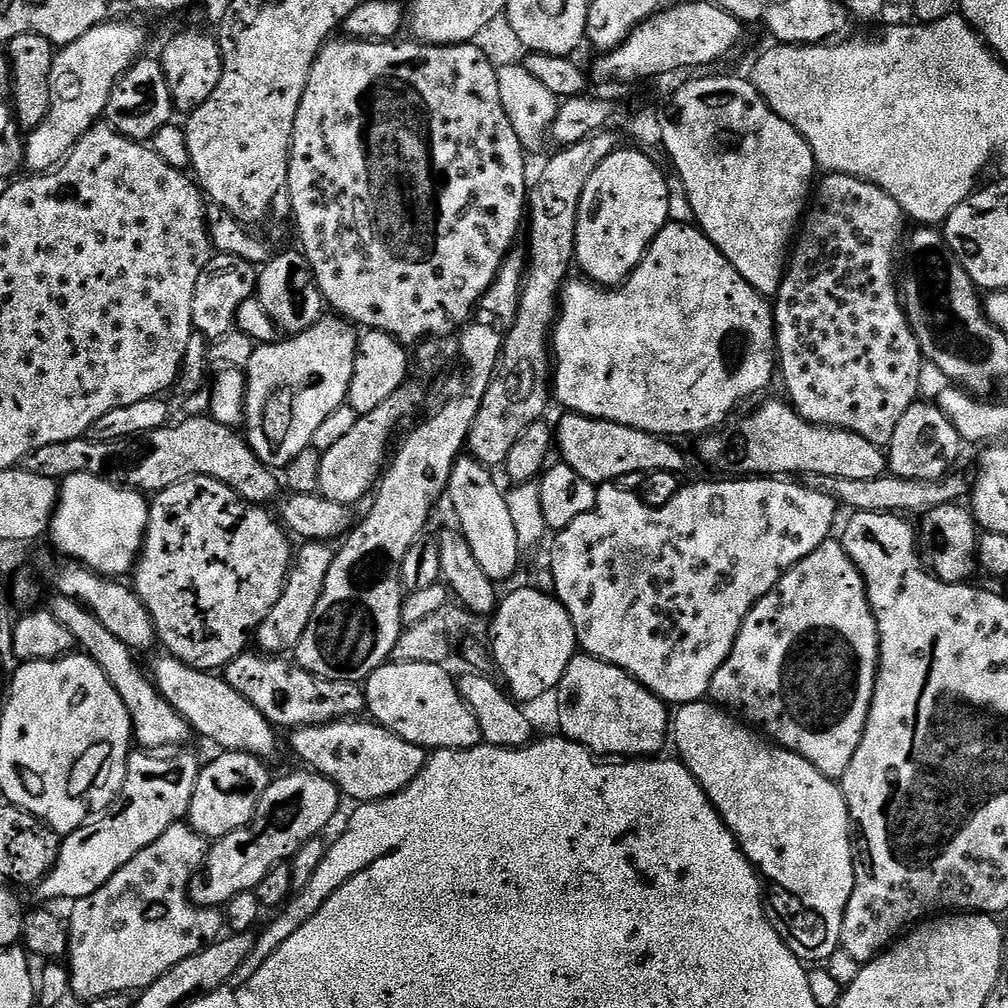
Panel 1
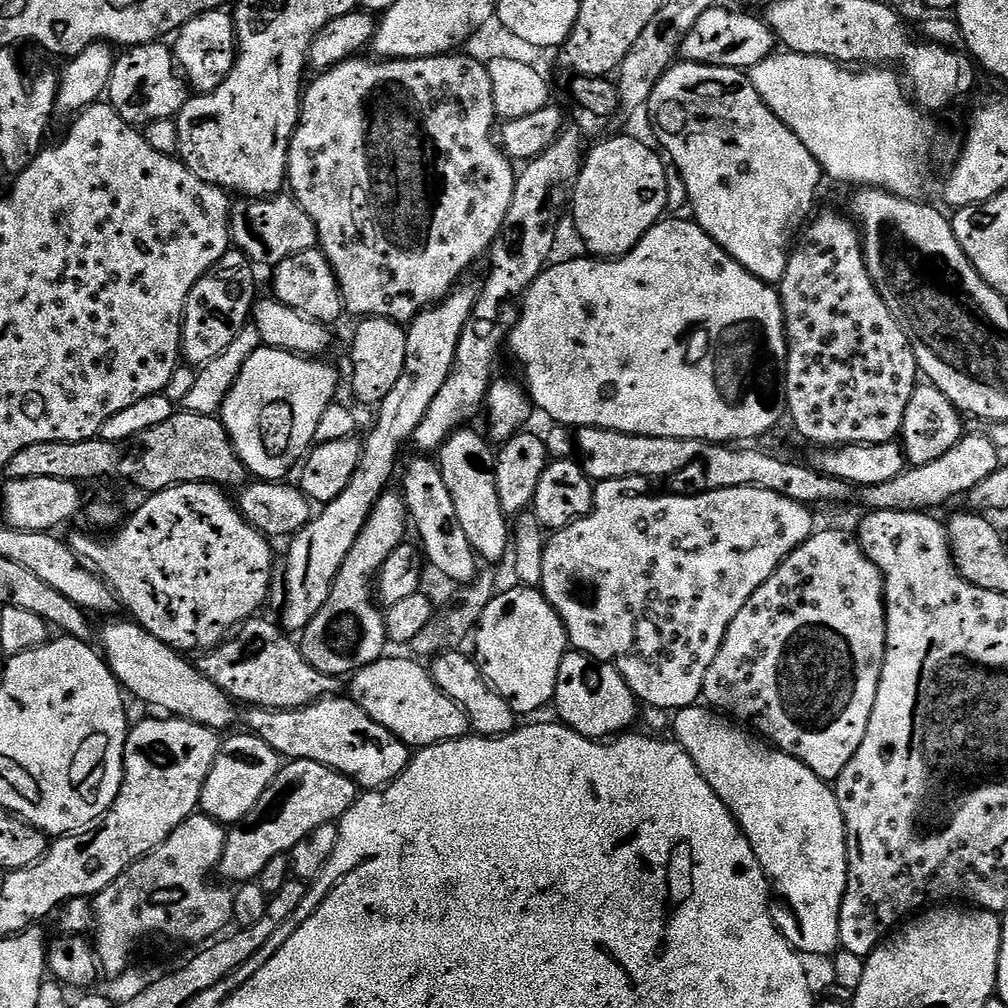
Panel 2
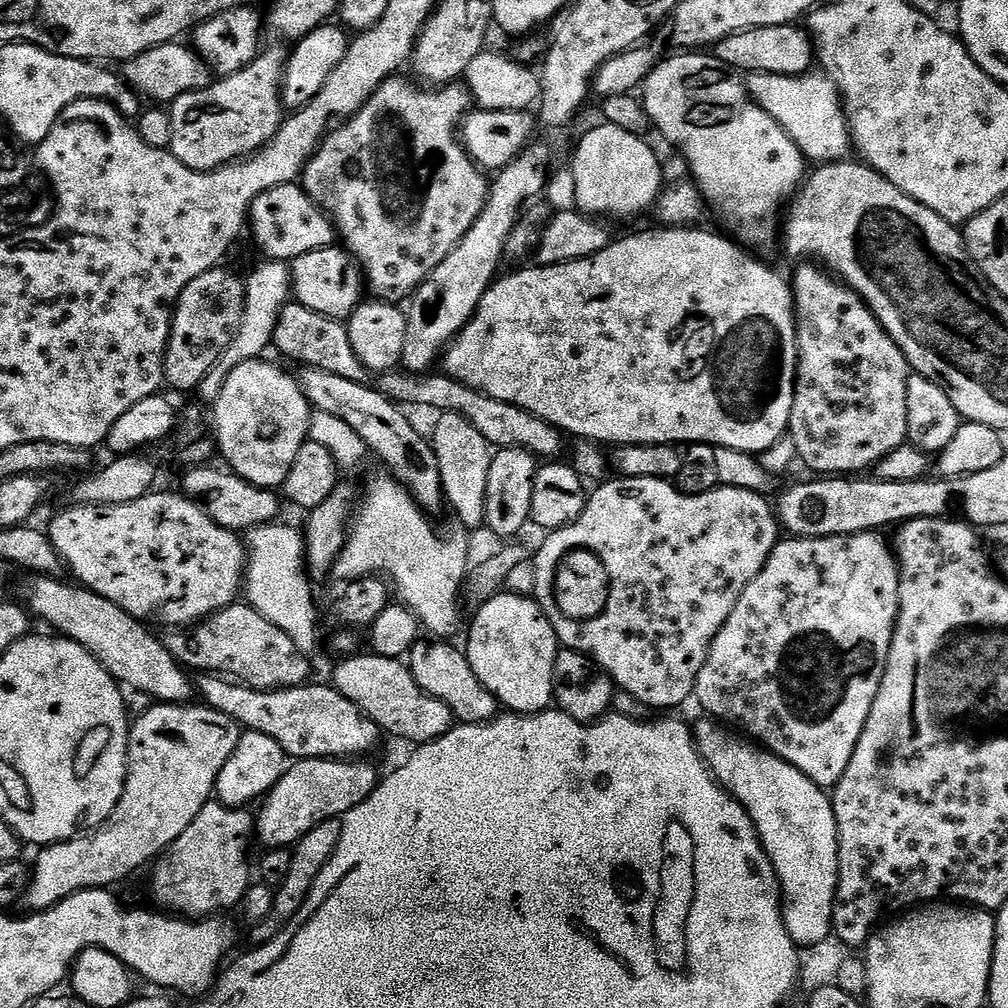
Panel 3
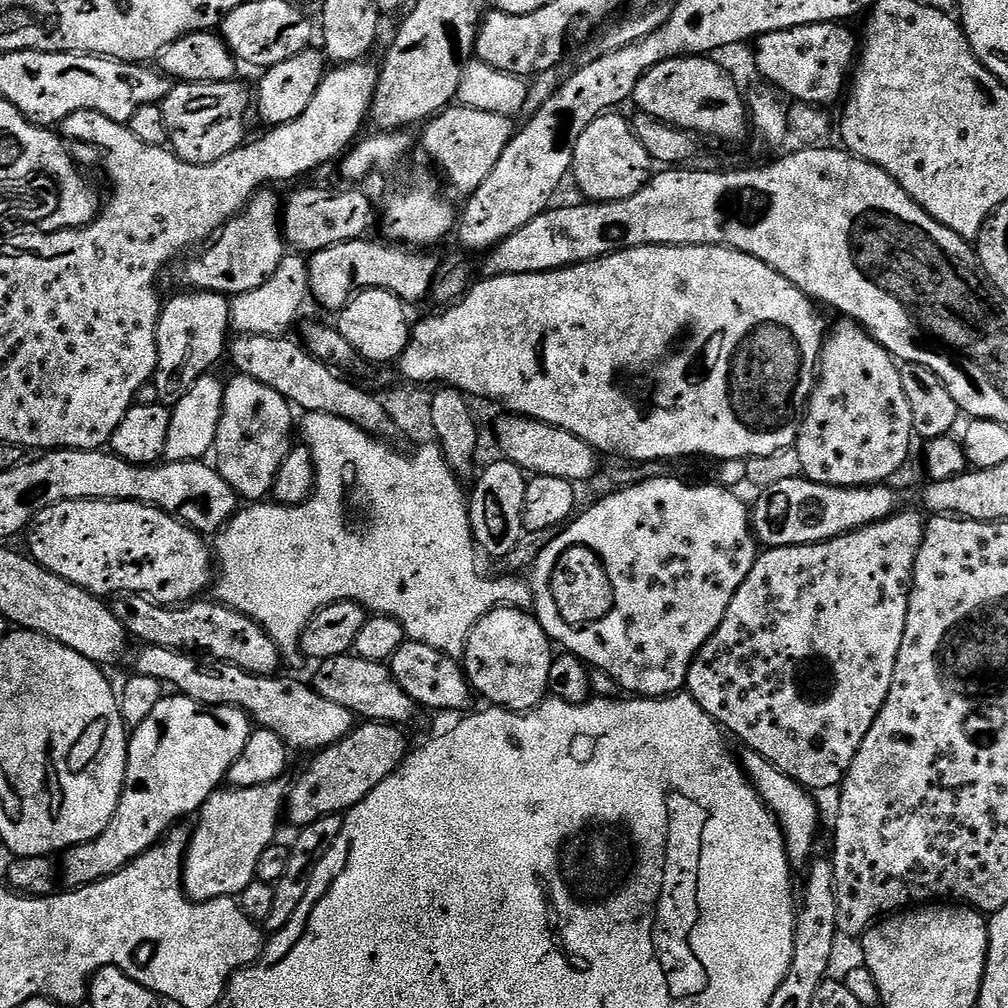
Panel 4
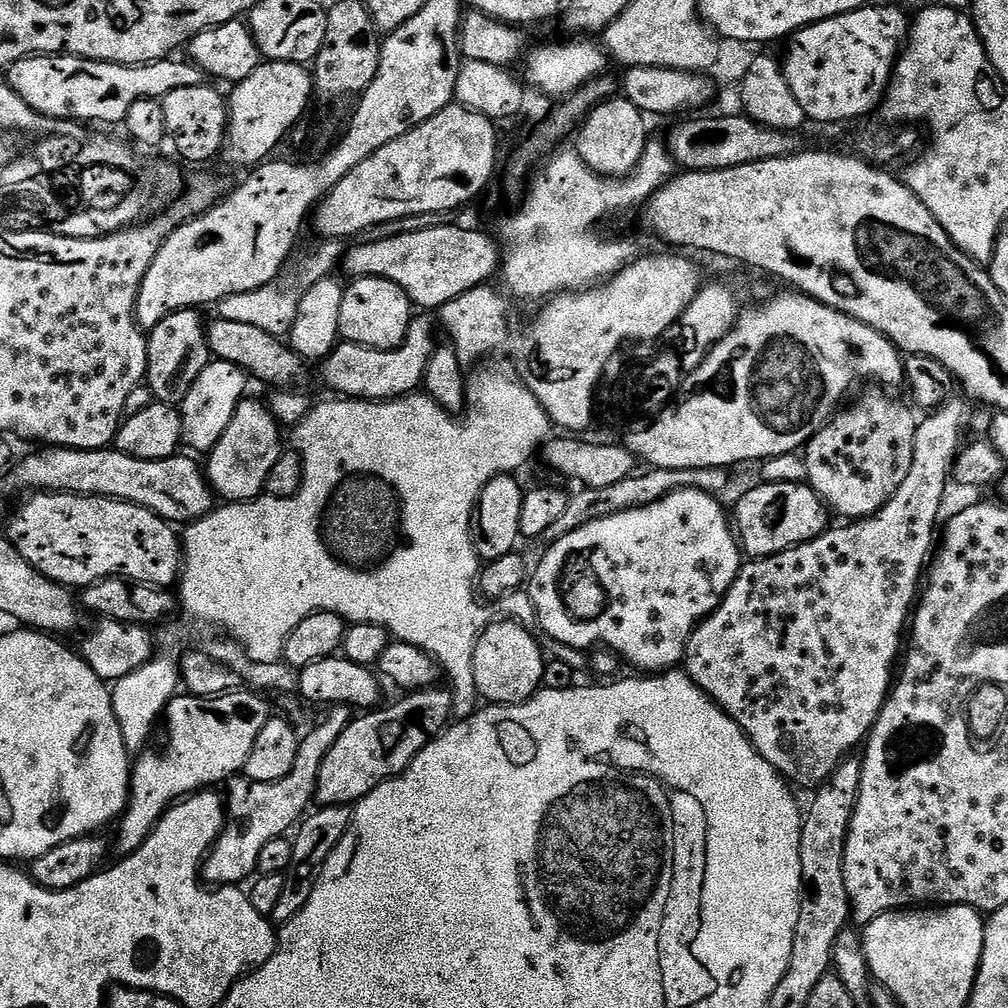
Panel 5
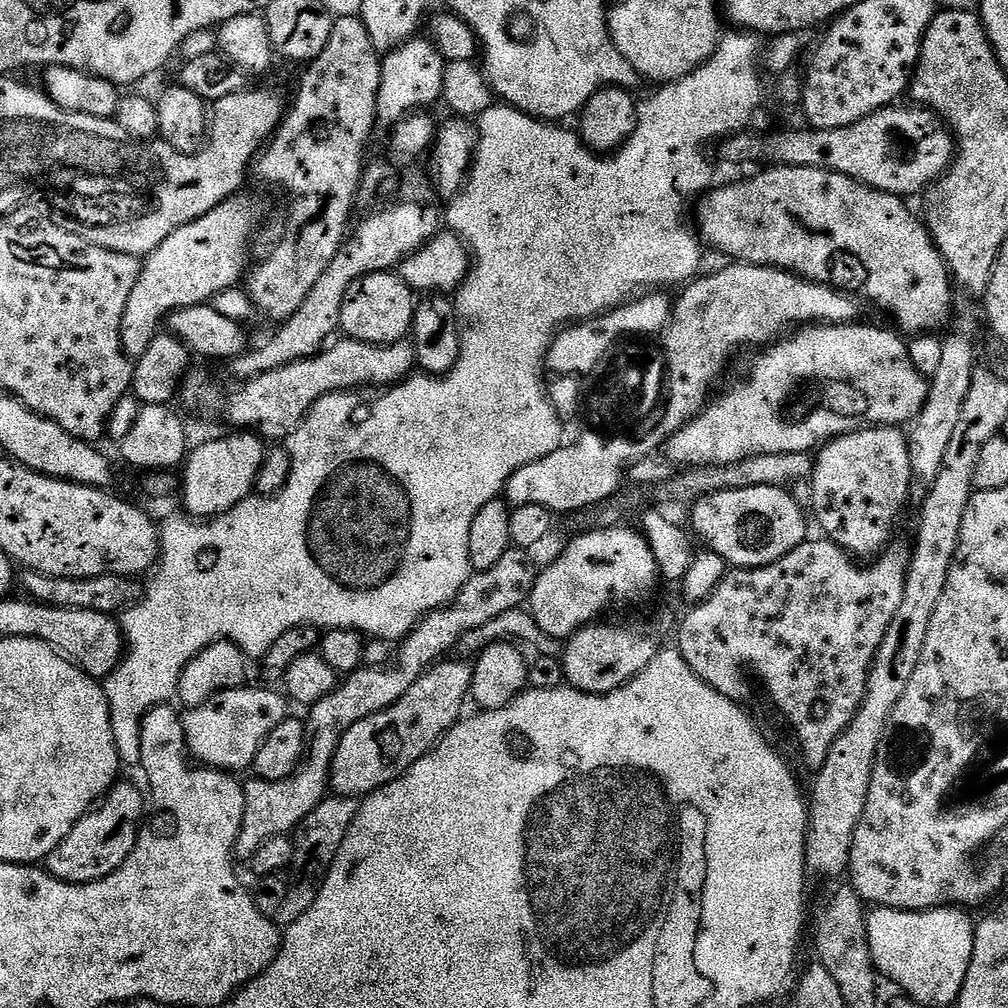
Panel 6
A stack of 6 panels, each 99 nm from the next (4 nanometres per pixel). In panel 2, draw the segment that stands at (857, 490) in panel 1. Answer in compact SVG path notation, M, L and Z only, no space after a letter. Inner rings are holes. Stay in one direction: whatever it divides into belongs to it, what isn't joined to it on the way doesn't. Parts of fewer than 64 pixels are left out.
M987 435L961 437L955 446L951 447L941 458L934 462L913 465L898 478L890 482L880 483L878 486L860 488L861 502L865 509L871 511L898 510L899 512L931 511L956 496L967 495L974 486L978 485L1000 467L999 449L993 446ZM708 442L708 452L700 456L701 465L706 468L705 484L710 490L756 487L774 490L784 497L809 506L816 502L836 502L842 504L854 494L853 485L844 480L834 479L832 476L816 471L809 465L800 466L792 462L780 460L758 450L730 450L727 445Z

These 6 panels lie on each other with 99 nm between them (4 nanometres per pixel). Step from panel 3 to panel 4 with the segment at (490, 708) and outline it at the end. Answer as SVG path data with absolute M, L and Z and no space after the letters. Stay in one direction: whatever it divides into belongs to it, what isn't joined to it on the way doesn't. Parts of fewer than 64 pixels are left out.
M405 639L404 645L392 656L390 667L398 686L421 709L437 708L440 712L463 713L463 708L471 702L472 696L474 697L474 689L464 675L461 661L455 656L447 656L434 650L434 646Z

